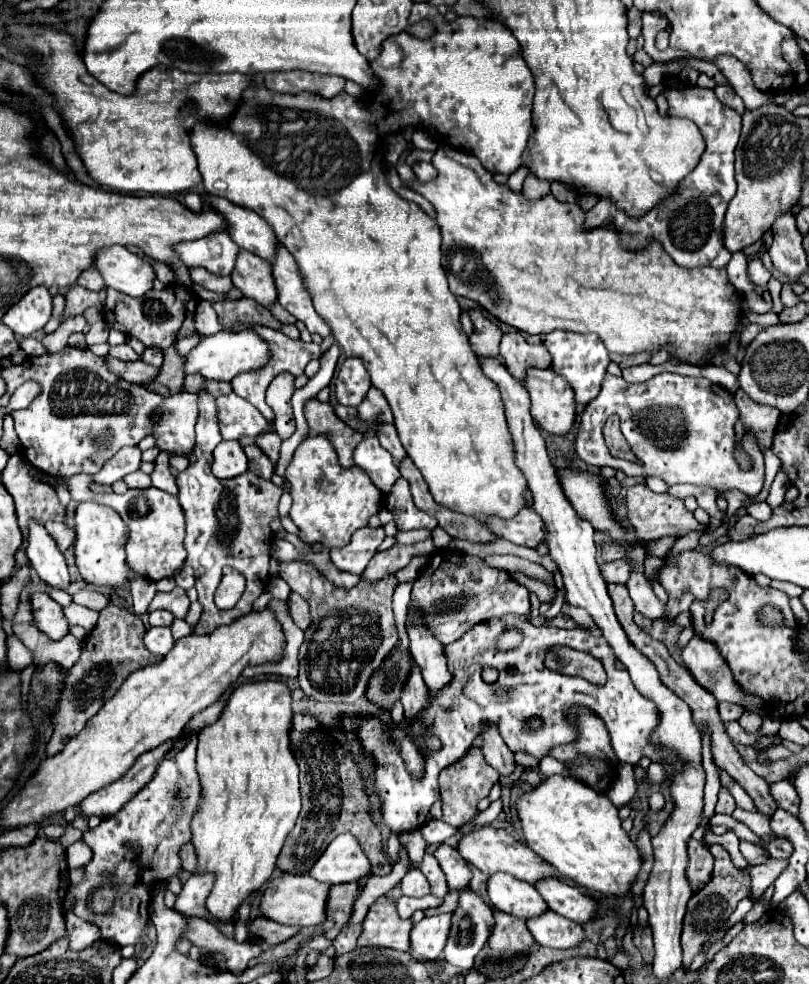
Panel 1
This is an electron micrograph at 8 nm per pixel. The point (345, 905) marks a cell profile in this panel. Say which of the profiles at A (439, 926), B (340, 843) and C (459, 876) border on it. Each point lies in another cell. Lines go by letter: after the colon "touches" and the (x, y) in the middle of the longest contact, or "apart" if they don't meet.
A: apart
B: touches (345, 882)
C: apart

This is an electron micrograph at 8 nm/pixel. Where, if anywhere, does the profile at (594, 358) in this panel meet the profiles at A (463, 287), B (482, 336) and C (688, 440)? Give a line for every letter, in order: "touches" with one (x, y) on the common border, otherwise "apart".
A: touches (582, 333)
B: apart
C: touches (599, 390)

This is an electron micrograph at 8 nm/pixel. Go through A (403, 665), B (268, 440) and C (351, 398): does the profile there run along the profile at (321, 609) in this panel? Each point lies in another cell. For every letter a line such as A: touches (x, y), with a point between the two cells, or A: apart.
A: touches (377, 668)
B: apart
C: apart

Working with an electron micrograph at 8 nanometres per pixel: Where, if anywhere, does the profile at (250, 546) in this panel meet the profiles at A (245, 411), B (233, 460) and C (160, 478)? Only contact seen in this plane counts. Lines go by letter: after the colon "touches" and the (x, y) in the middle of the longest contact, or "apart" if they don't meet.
A: touches (218, 420)
B: touches (211, 464)
C: touches (177, 486)

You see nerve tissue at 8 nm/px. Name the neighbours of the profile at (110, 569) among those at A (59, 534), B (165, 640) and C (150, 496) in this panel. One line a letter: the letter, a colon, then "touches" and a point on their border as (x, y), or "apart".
A: touches (74, 536)
B: apart
C: touches (126, 526)

